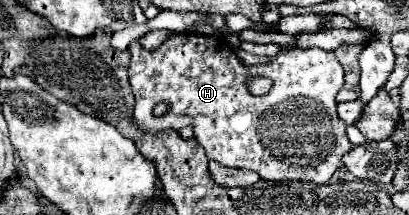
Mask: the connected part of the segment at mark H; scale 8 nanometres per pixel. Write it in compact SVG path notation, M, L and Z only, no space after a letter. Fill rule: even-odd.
M197 32L175 34L155 50L145 50L139 42L133 42L129 52L129 82L135 96L133 120L141 132L155 134L169 128L181 130L183 124L191 126L195 138L207 150L209 160L229 168L255 171L263 180L305 182L305 178L309 178L309 182L329 182L329 178L343 178L343 174L349 174L345 166L341 166L341 158L353 146L346 135L346 124L335 110L335 96L343 88L343 66L333 52L325 52L321 48L295 48L279 52L271 64L241 66L241 60L231 50L227 40ZM251 76L265 76L273 80L271 90L263 96L253 96L247 90L247 78ZM157 102L171 104L171 110L161 118L151 114Z

